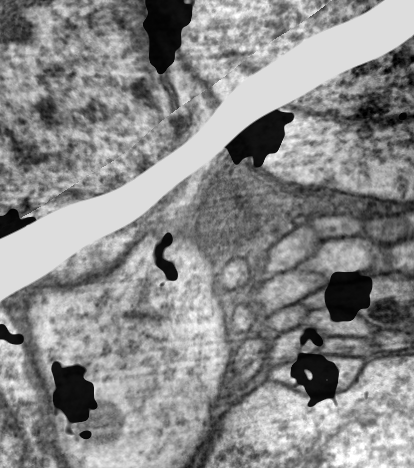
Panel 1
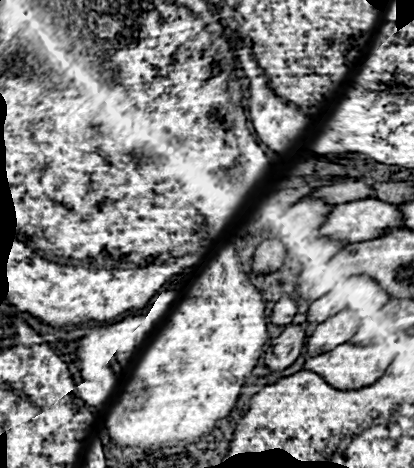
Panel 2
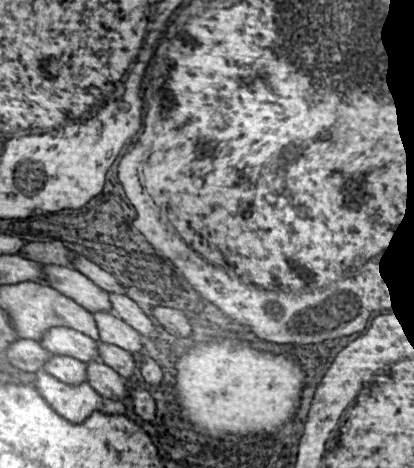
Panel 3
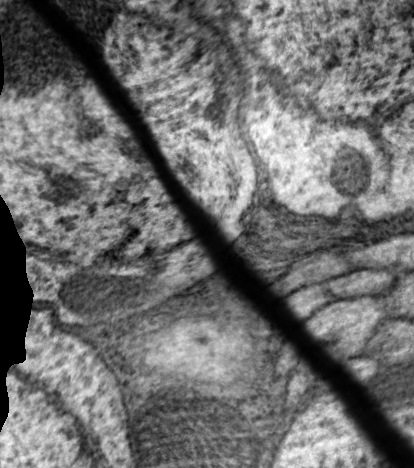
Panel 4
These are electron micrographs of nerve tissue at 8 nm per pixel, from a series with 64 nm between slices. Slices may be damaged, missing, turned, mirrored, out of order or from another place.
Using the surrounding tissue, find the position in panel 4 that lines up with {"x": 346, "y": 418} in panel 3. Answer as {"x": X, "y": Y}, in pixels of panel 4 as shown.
{"x": 72, "y": 429}

